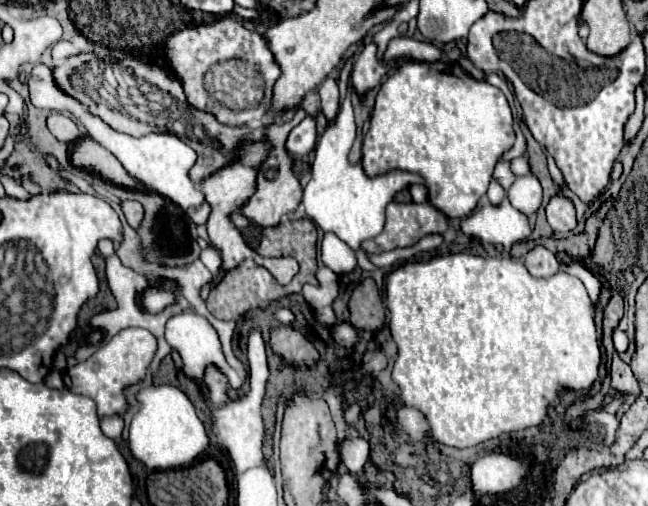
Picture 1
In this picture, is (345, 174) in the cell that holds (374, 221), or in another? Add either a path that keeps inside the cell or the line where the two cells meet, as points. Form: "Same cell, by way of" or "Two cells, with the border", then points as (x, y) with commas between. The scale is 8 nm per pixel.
Same cell, by way of (351, 199)

